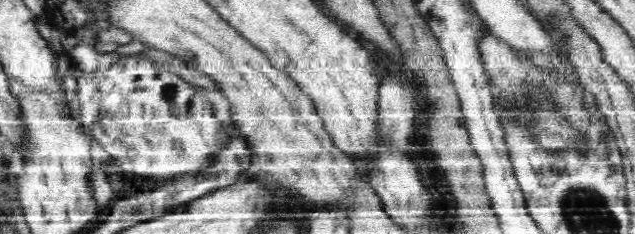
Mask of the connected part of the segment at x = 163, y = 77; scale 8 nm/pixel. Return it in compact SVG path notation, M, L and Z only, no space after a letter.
M120 55L110 67L83 71L77 77L77 99L79 102L79 119L86 125L86 131L104 143L104 149L114 159L120 161L124 171L158 175L158 177L176 177L176 173L188 173L202 169L210 163L208 153L214 155L220 149L222 129L216 117L212 115L213 106L204 96L194 92L179 75L164 69L158 69L152 62L136 55Z

